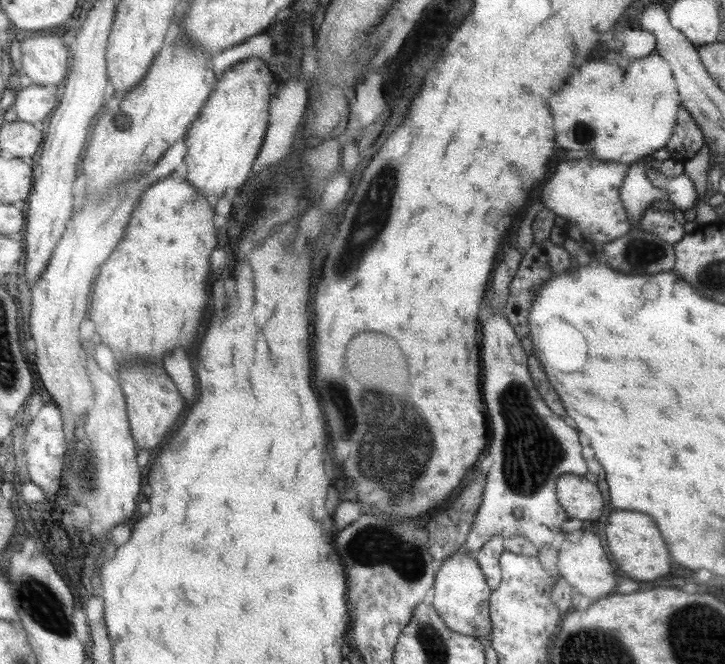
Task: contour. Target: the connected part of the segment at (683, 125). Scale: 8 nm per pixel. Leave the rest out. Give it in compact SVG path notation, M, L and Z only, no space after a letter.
M681 106L677 112L673 136L665 146L669 152L669 160L677 160L677 162L685 164L689 158L693 158L697 154L697 150L703 144L705 144L705 140L703 140L699 126L695 124L695 120L687 112L687 108Z

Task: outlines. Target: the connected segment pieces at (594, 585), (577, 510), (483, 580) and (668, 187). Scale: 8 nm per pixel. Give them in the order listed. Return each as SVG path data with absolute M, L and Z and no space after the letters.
M591 528L567 532L559 544L559 550L561 550L561 560L559 560L561 574L573 586L575 592L581 592L583 596L587 594L591 600L605 598L615 592L615 574L609 562L609 552L601 544L601 538L591 532Z
M565 474L559 480L559 498L571 518L581 522L605 522L607 506L601 488L585 476Z
M457 552L453 556L449 556L447 560L441 562L439 572L435 574L435 594L433 594L433 604L441 616L445 618L445 622L455 630L461 632L465 636L489 636L495 630L493 624L493 616L491 616L491 596L493 596L493 588L477 560L477 556L469 554L469 552Z
M653 168L651 172L647 172L647 178L651 180L651 184L655 188L661 188L667 192L669 202L673 204L673 208L679 208L679 212L685 212L695 206L697 192L695 192L695 186L687 174L665 178L665 174L661 174L661 170Z

